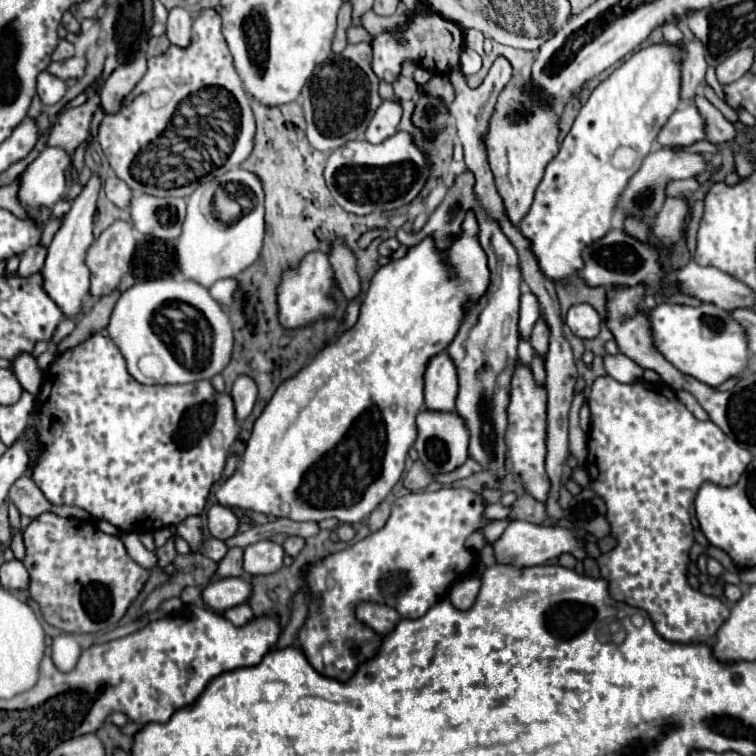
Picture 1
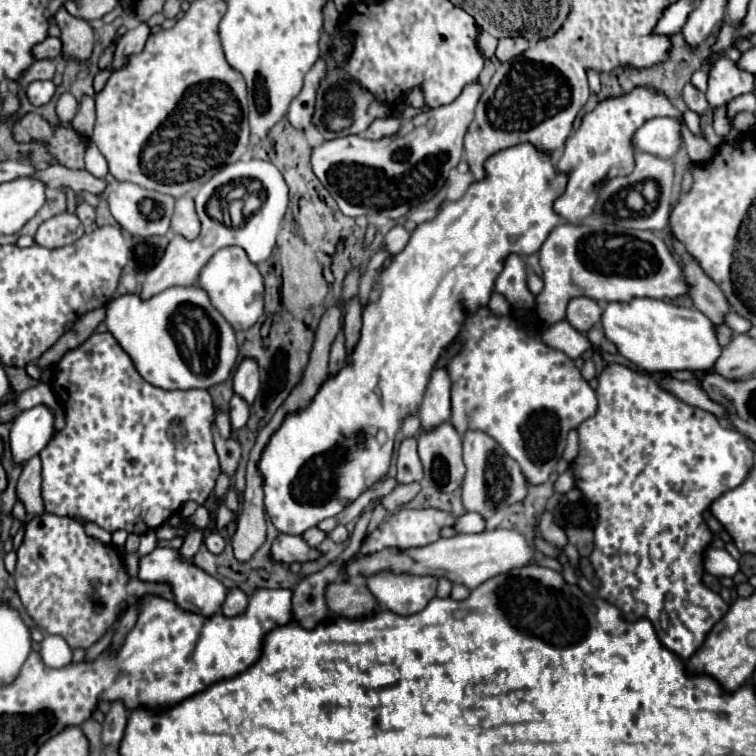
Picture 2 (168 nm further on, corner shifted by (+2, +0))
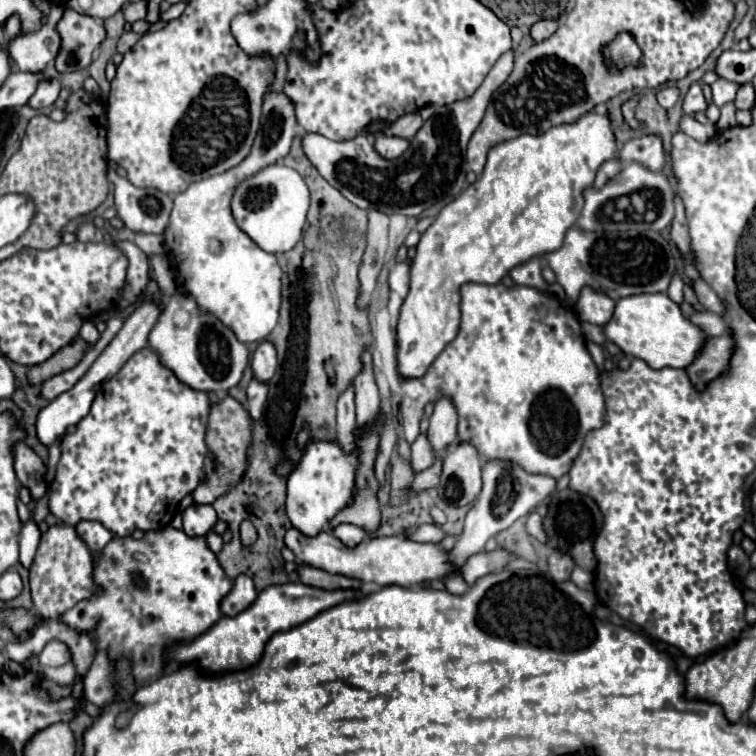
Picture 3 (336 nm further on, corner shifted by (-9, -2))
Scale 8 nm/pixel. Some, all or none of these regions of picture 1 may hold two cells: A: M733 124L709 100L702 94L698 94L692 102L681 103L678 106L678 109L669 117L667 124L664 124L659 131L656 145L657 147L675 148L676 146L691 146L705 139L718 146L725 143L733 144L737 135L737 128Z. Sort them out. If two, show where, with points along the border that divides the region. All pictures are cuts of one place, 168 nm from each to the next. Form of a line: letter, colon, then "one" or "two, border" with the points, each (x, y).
A: two, border (693, 100), (706, 124), (706, 138)

